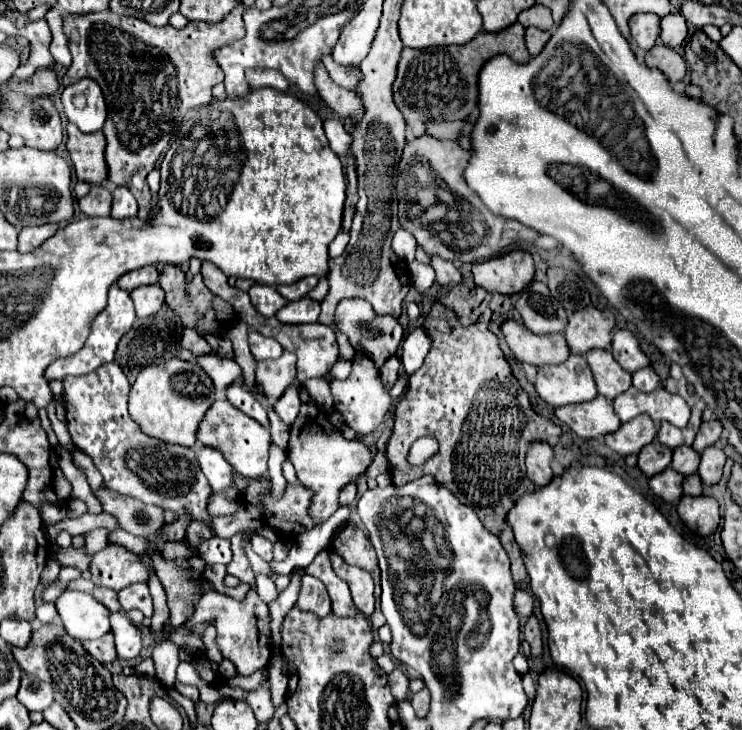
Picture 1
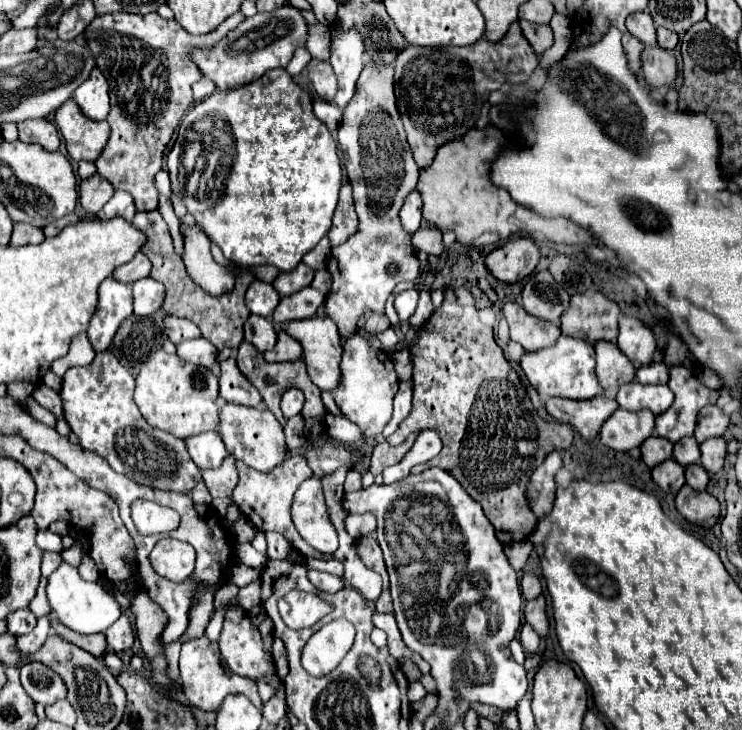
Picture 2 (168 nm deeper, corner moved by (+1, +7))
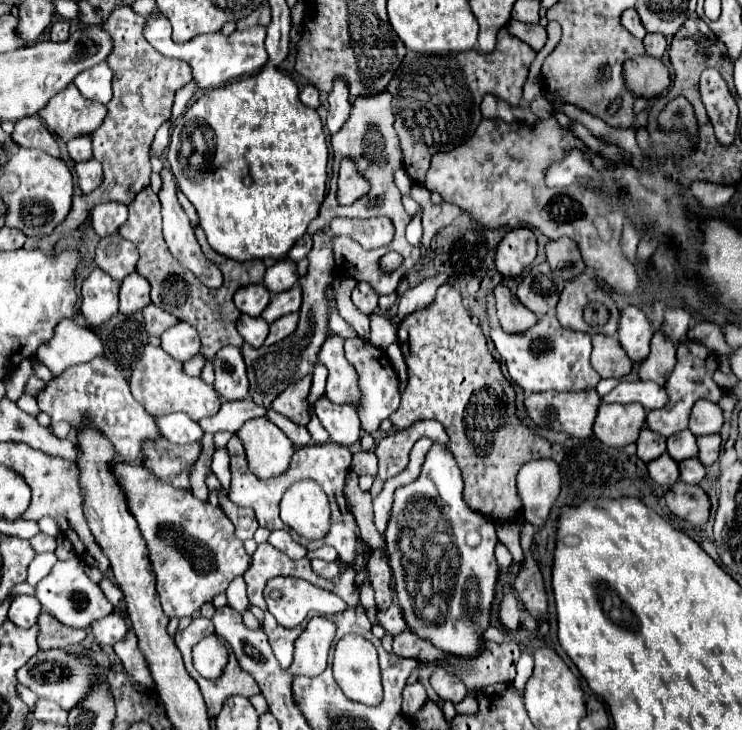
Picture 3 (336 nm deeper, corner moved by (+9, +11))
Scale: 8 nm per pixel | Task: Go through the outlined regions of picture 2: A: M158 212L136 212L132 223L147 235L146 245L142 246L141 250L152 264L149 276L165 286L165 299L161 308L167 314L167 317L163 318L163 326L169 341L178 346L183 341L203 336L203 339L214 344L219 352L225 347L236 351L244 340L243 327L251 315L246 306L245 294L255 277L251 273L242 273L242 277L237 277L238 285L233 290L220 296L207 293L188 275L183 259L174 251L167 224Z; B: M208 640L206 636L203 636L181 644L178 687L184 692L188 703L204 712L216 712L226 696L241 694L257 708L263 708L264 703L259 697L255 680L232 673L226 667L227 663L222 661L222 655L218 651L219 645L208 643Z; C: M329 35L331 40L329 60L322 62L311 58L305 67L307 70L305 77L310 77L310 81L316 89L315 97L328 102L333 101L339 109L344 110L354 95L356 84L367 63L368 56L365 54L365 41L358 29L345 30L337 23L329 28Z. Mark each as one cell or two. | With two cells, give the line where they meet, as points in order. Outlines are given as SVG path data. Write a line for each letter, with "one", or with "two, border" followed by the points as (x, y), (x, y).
A: two, border (167, 315), (172, 314), (191, 320), (202, 335)
B: one
C: two, border (328, 61), (336, 78), (336, 92), (333, 100)

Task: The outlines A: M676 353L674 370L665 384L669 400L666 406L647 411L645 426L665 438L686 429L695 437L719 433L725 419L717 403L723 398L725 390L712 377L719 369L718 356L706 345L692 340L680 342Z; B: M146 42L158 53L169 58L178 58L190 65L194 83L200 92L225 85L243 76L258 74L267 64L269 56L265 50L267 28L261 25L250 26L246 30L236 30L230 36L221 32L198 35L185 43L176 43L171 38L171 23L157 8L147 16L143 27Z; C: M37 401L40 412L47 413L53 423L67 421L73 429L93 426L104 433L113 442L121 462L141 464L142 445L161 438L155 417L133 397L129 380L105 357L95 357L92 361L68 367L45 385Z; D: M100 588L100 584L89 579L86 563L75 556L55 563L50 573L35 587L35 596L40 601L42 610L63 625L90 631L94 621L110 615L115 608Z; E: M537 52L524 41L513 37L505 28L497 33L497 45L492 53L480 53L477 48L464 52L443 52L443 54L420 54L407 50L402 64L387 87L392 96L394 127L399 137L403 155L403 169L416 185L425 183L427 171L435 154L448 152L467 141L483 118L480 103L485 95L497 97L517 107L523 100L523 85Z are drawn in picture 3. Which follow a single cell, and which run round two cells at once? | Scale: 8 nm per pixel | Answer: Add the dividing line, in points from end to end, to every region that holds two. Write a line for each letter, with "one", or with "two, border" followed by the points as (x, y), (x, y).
A: two, border (716, 404), (706, 397), (700, 398), (691, 408), (688, 419), (689, 428)
B: one
C: one
D: one
E: one

